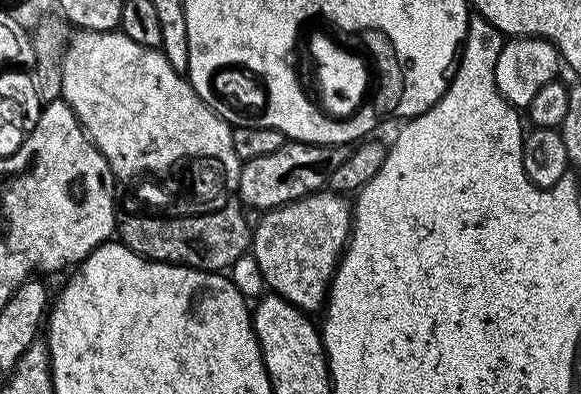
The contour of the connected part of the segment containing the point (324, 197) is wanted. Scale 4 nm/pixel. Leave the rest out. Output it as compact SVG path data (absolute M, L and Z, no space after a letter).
M319 191L316 193L309 193L307 197L301 197L295 201L289 201L286 205L280 205L276 209L263 212L262 217L252 229L252 257L254 253L254 261L258 264L258 269L262 272L262 277L266 280L266 285L271 294L283 297L288 303L292 303L298 309L305 311L307 314L314 315L314 312L321 310L325 306L327 296L330 292L330 282L334 280L334 272L338 270L338 263L340 260L340 245L338 249L338 240L343 240L344 229L342 233L342 201L343 198L333 191Z

